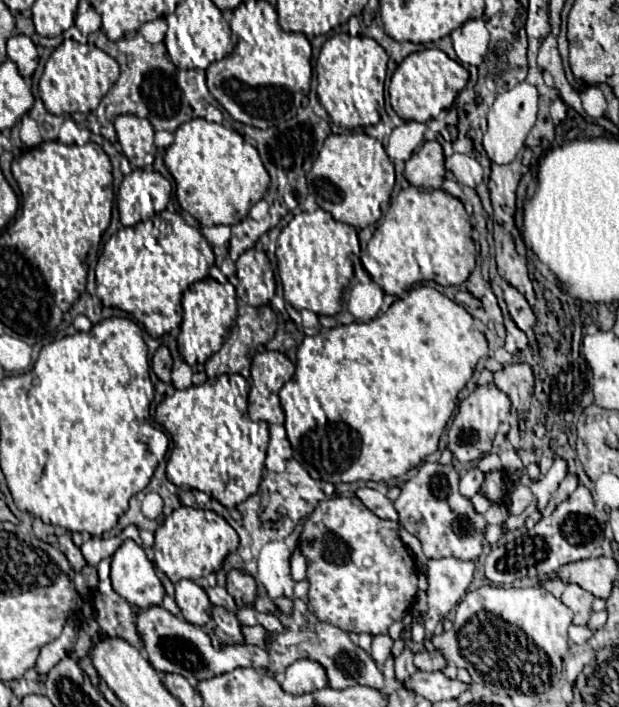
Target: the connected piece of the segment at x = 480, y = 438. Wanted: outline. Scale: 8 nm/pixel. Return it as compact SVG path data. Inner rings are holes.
M490 383L484 387L478 385L466 399L462 399L458 405L456 417L448 427L448 449L454 453L454 457L460 463L470 463L480 459L484 453L488 453L492 449L492 441L498 431L496 411L510 411L510 407L512 407L512 401L508 401L506 393L500 393L500 389L496 389L496 383Z

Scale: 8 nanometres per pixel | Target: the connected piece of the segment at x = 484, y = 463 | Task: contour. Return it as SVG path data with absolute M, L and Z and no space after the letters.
M486 455L486 457L482 457L480 461L478 461L478 469L480 471L492 471L492 469L496 469L496 467L500 467L500 457L498 455Z

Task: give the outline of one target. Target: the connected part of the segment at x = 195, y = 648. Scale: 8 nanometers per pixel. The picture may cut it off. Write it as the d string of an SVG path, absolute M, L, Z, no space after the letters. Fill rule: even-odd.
M160 605L140 609L136 613L136 631L140 633L148 661L156 671L180 673L182 677L186 677L190 681L210 679L210 673L220 675L220 673L228 673L236 667L252 667L252 669L258 667L262 671L270 671L268 669L270 657L264 649L260 649L256 645L230 645L230 647L214 649L206 631L172 615L170 611L166 611Z

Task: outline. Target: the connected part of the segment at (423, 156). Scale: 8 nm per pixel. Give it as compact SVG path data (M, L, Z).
M426 141L404 169L404 177L418 189L440 189L444 181L444 153L438 141Z

